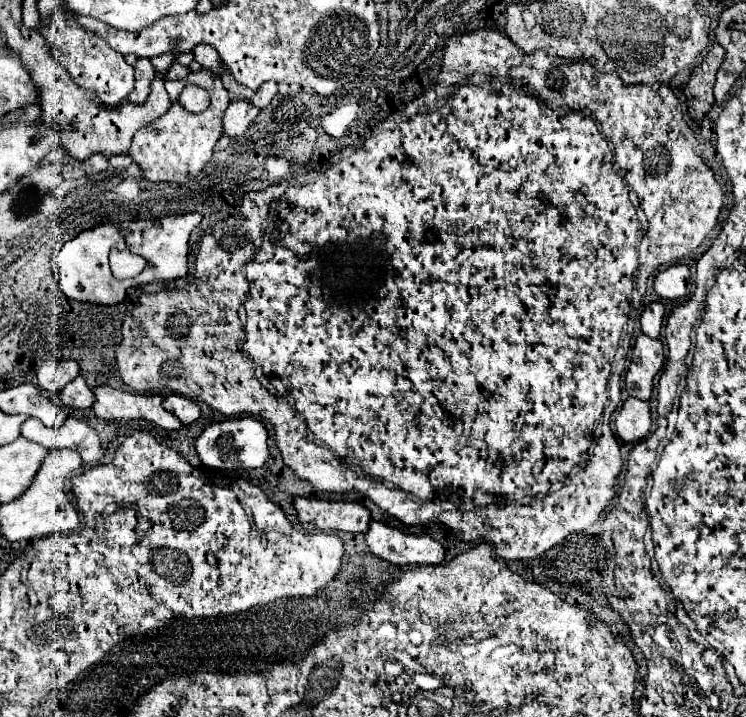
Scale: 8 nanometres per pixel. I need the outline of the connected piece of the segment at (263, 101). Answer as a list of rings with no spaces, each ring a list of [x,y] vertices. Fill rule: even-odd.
[[[264,82],[264,84],[256,90],[256,94],[254,94],[254,98],[252,98],[252,104],[254,104],[254,106],[268,106],[268,102],[274,98],[276,92],[278,92],[278,90],[276,90],[276,84],[274,84],[274,82]]]

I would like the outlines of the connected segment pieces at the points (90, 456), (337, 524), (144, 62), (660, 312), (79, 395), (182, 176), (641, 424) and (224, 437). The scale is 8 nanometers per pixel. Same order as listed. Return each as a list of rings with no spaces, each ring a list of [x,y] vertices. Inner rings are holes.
[[[74,416],[66,418],[60,428],[46,428],[40,420],[28,418],[20,430],[24,438],[42,444],[46,450],[74,448],[86,464],[98,462],[104,454],[96,430],[90,428],[84,420],[76,420]]]
[[[294,498],[298,520],[310,530],[366,532],[370,510],[360,502],[328,502],[316,498]]]
[[[138,58],[138,62],[134,64],[134,74],[136,74],[136,88],[130,94],[130,102],[144,102],[148,98],[150,92],[150,82],[154,78],[154,70],[148,58]]]
[[[652,302],[642,318],[640,318],[640,324],[642,324],[642,332],[650,338],[658,338],[660,336],[660,330],[662,330],[662,320],[664,320],[664,306],[662,302]]]
[[[78,376],[78,380],[72,380],[60,394],[60,400],[64,406],[72,410],[88,410],[94,404],[94,394],[88,388],[86,380]]]
[[[202,68],[200,72],[190,72],[188,78],[184,78],[184,80],[166,82],[166,90],[168,90],[170,98],[174,100],[172,108],[166,112],[166,116],[160,116],[148,128],[136,132],[128,154],[142,168],[146,180],[184,184],[184,182],[190,182],[192,178],[196,178],[200,174],[200,170],[212,158],[214,146],[216,146],[218,138],[222,136],[222,114],[228,108],[228,92],[222,86],[222,80],[218,76],[212,76],[212,72],[206,68]],[[186,82],[200,86],[210,94],[208,110],[204,110],[200,114],[192,114],[176,102],[182,88],[186,86]]]
[[[628,398],[616,414],[616,434],[622,442],[638,442],[650,432],[650,406],[648,402]]]
[[[246,416],[246,418],[228,418],[214,422],[204,428],[204,432],[196,440],[196,452],[200,460],[208,468],[218,468],[218,470],[252,470],[260,468],[268,462],[270,450],[268,450],[268,430],[264,422]]]

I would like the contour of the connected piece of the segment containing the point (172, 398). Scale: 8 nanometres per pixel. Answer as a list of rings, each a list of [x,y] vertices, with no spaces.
[[[170,394],[164,400],[164,408],[168,412],[172,412],[184,426],[188,426],[200,418],[200,408],[192,400],[188,400],[186,396],[180,396],[180,394]]]

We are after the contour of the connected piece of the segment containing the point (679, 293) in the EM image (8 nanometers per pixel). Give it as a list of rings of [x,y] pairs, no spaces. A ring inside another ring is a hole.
[[[670,266],[658,272],[658,276],[654,278],[654,290],[664,300],[680,300],[688,294],[686,288],[688,276],[690,276],[688,266]]]

